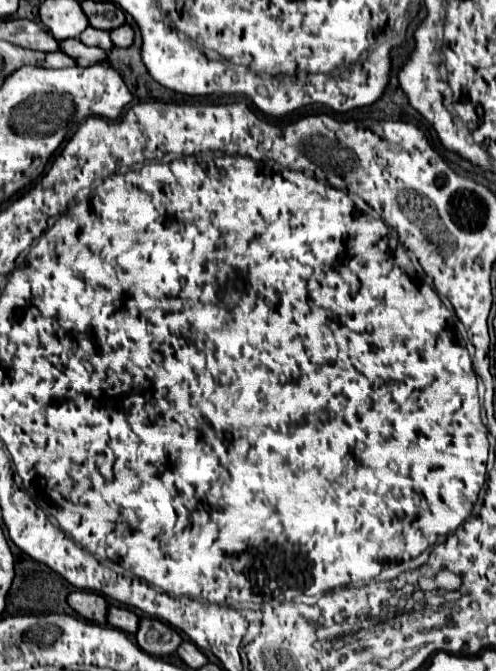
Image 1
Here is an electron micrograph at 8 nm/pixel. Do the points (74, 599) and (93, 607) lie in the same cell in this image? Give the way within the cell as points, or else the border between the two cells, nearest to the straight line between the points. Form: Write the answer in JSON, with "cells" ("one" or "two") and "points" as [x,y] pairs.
{"cells":"one","points":[[85,600]]}

